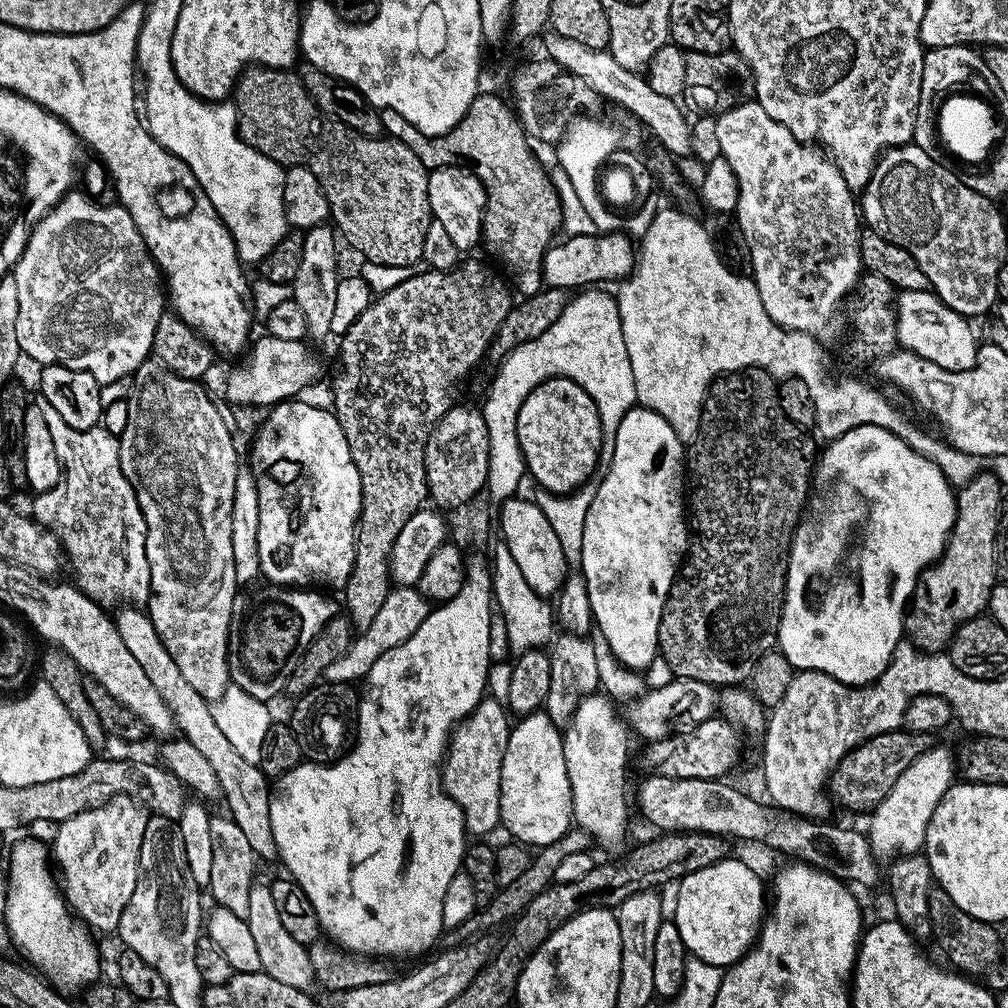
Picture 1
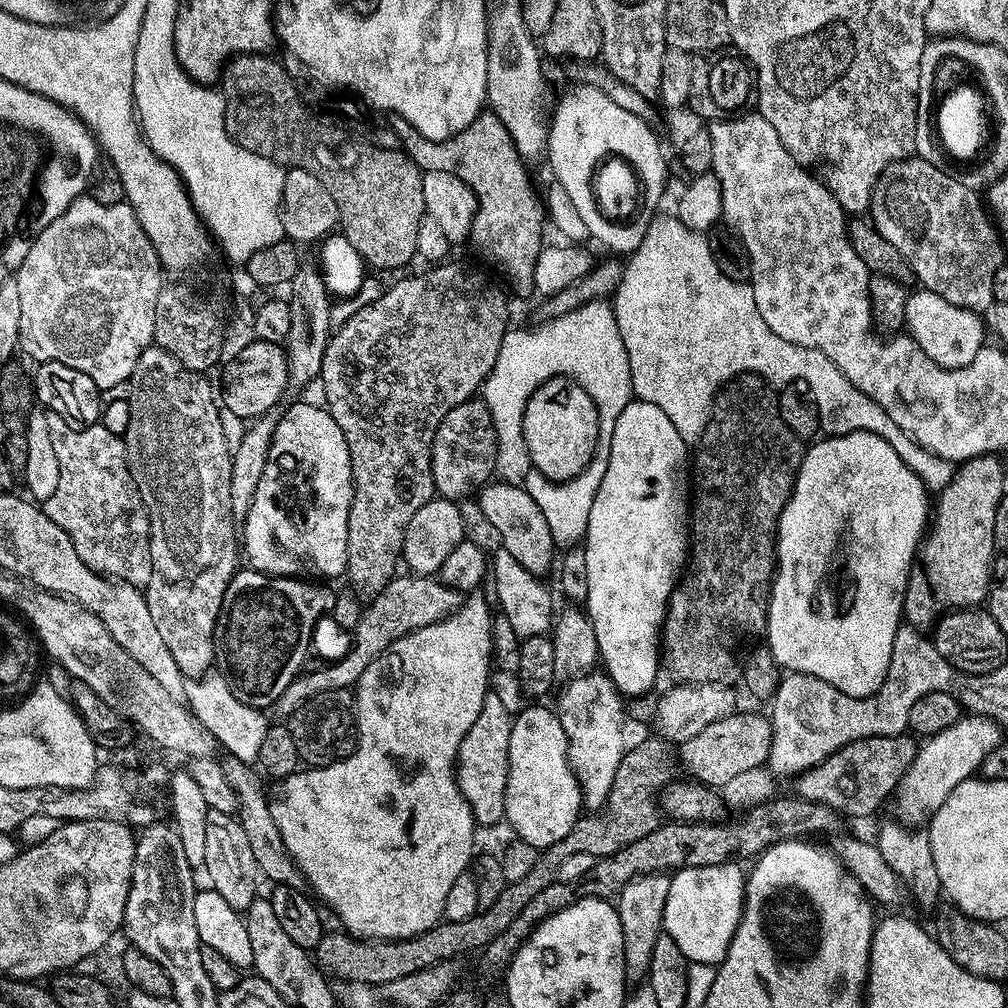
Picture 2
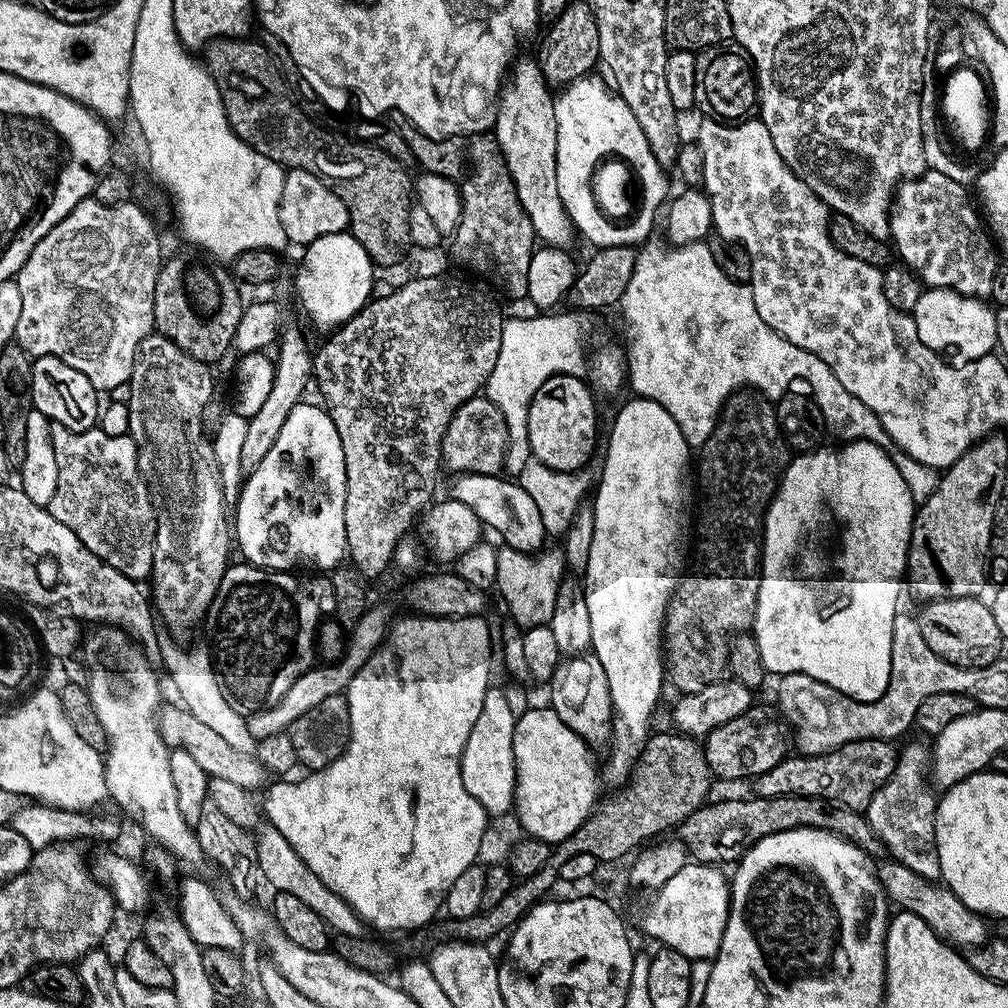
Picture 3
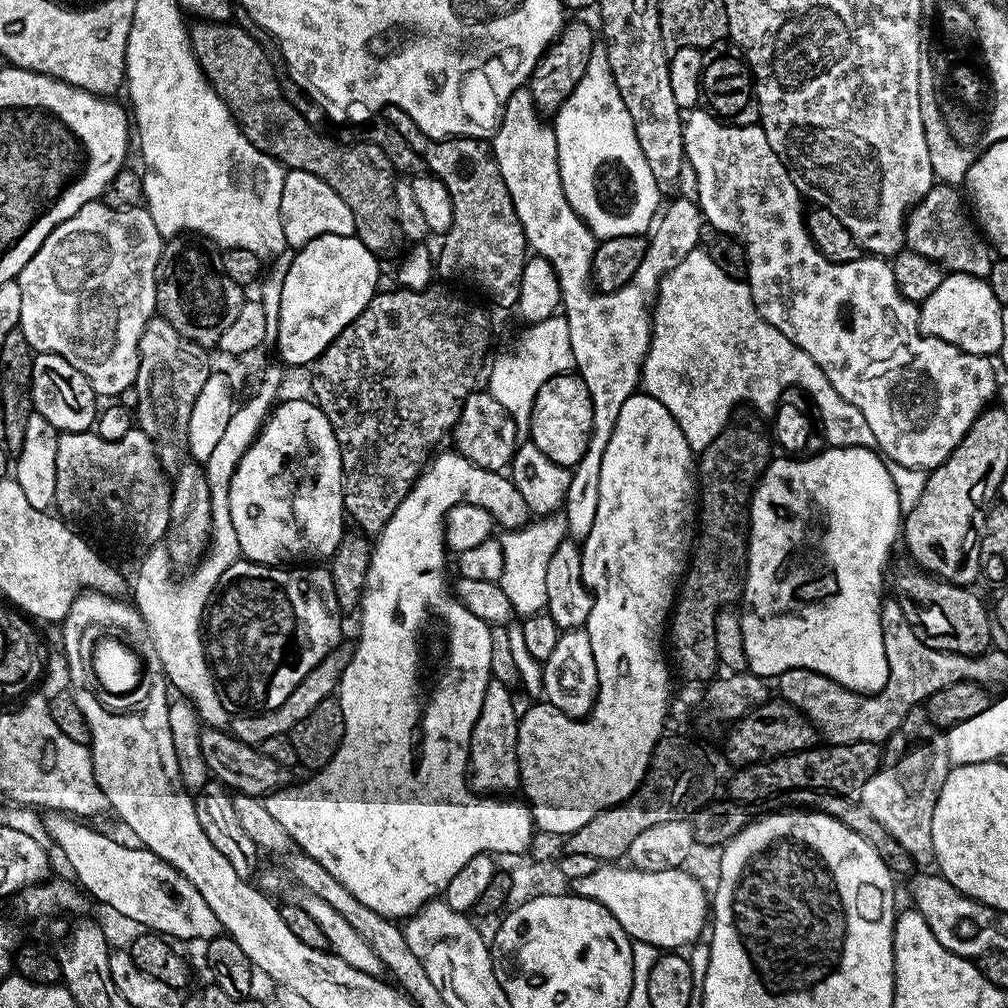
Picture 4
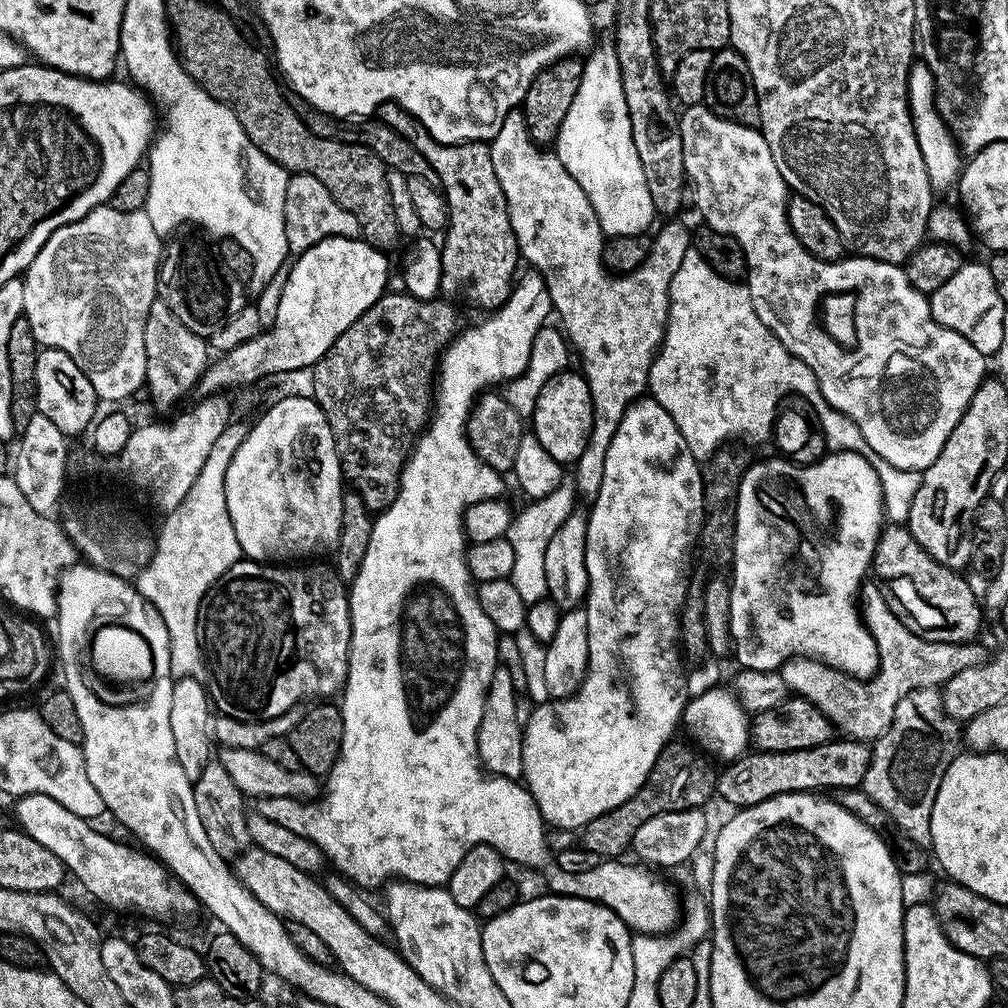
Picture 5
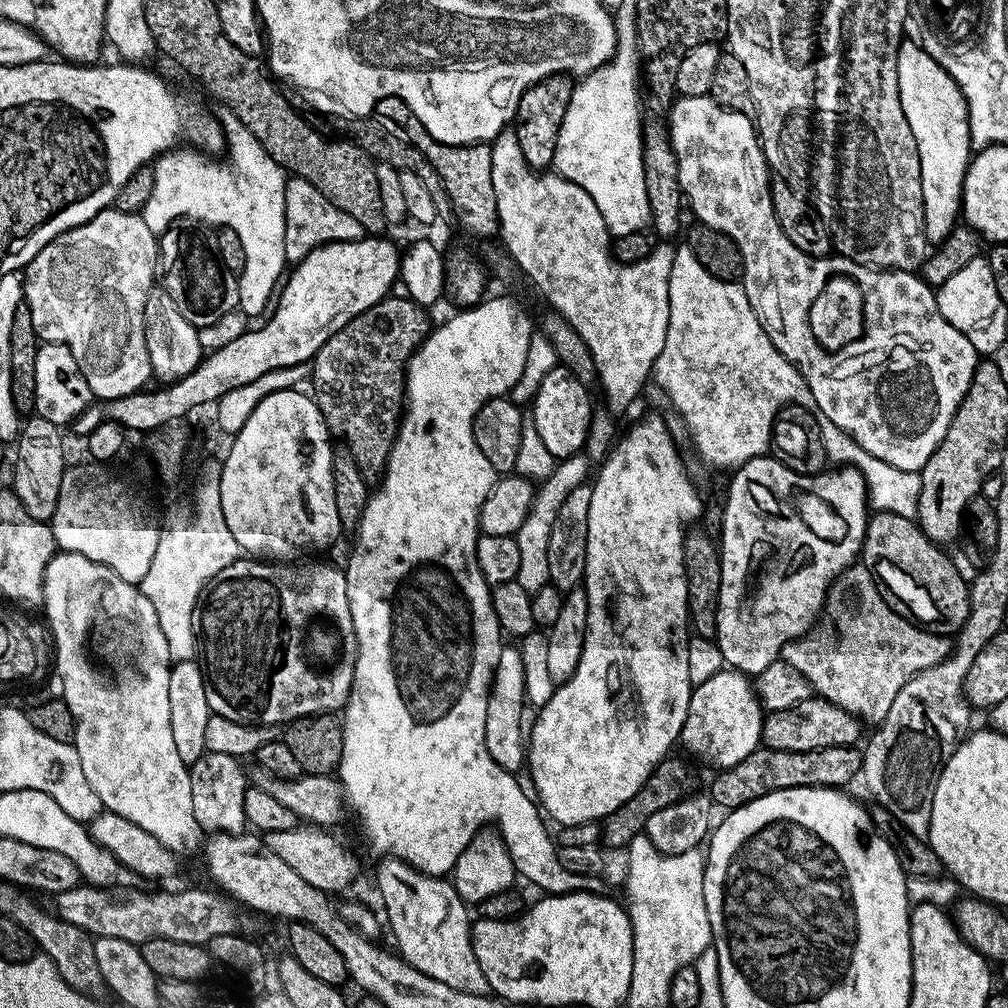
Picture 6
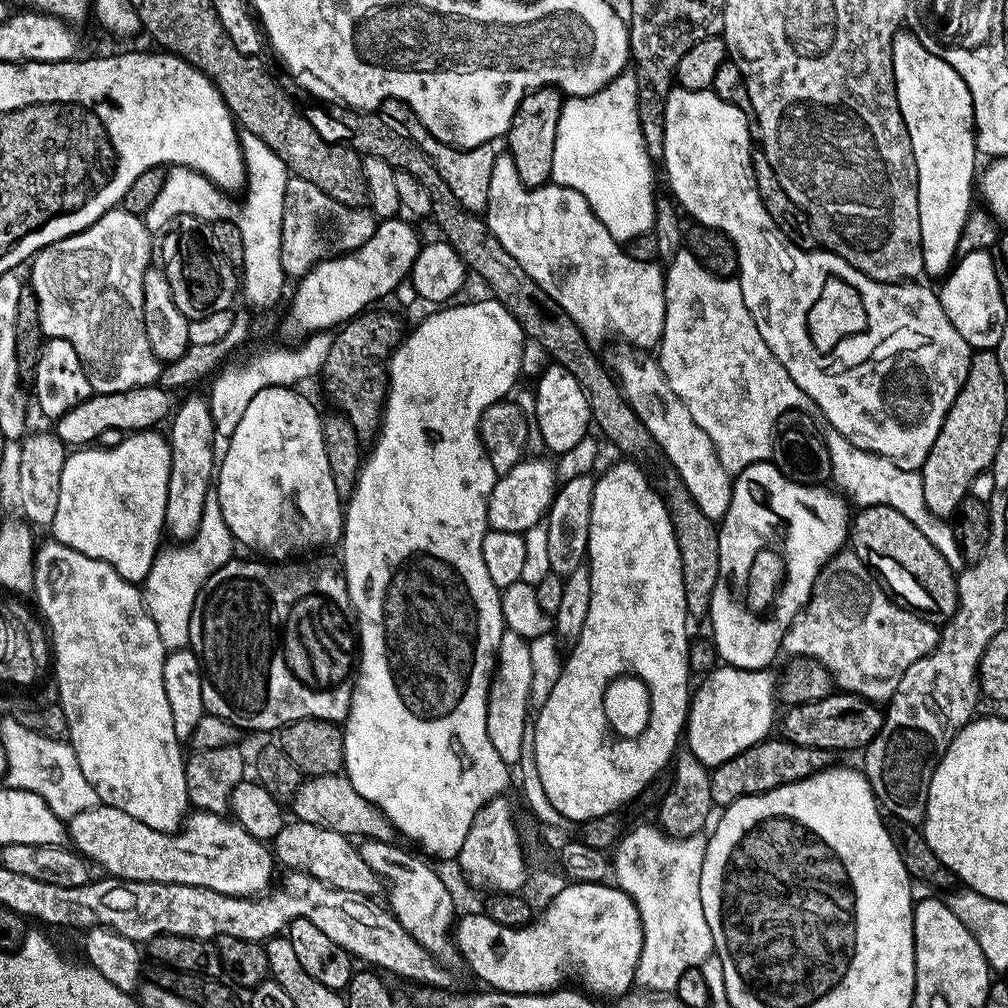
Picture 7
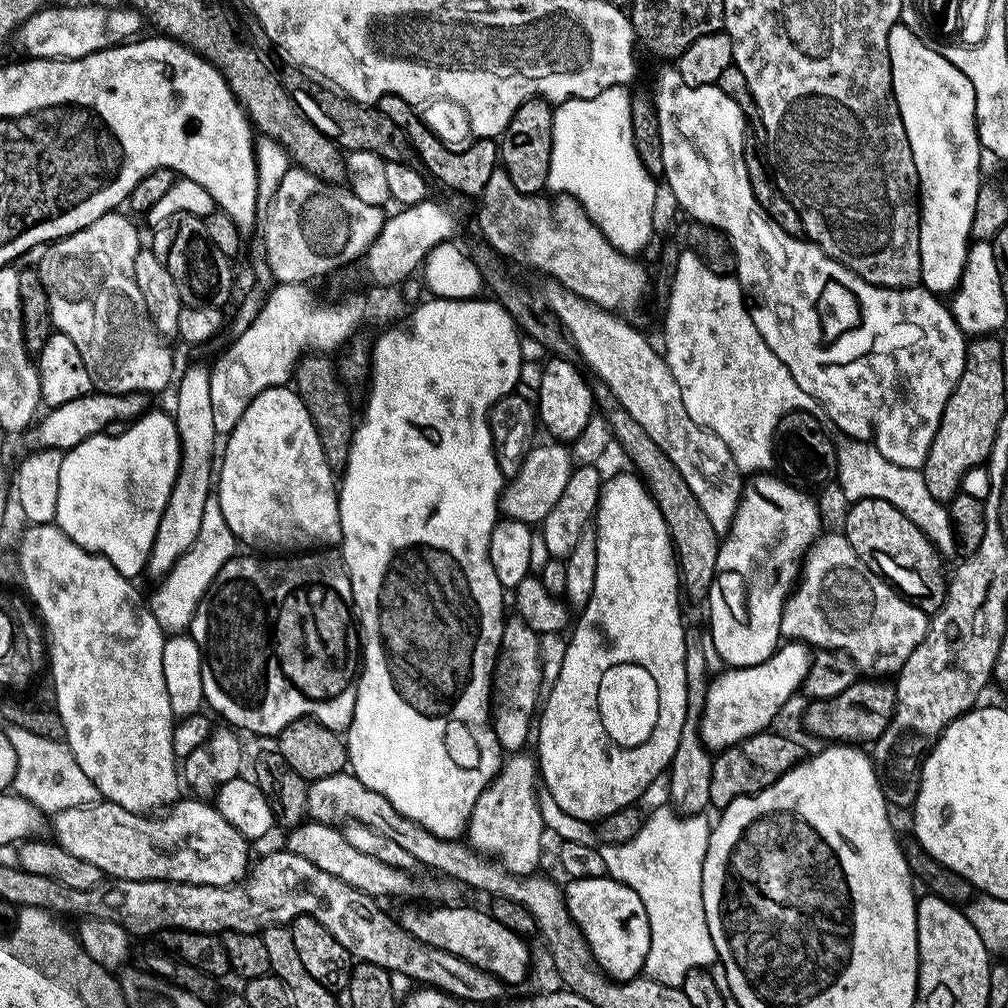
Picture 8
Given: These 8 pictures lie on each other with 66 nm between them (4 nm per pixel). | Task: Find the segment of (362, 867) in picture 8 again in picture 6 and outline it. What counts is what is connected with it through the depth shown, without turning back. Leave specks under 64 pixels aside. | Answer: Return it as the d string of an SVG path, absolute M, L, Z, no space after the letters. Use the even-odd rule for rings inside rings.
M297 826L290 830L263 833L262 839L267 848L274 850L274 854L278 854L278 858L282 858L282 862L286 862L286 866L295 870L305 882L310 882L310 886L335 894L346 891L355 882L360 864L332 834L319 826Z

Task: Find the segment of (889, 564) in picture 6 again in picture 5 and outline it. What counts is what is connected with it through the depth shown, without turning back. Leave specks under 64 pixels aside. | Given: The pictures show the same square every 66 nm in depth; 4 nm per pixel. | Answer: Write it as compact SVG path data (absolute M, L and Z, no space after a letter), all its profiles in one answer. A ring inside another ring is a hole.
M888 526L880 533L880 542L876 546L876 556L872 560L871 571L876 572L874 583L880 589L882 598L886 602L886 606L890 606L890 610L894 610L894 614L902 622L902 626L906 626L914 634L918 634L922 639L930 642L946 642L947 644L966 644L977 639L976 636L980 632L980 608L982 609L982 602L976 597L973 591L967 585L967 578L955 568L947 568L942 566L942 562L938 562L930 554L926 554L926 550L922 550L922 546L918 542L914 542L914 534L910 534L907 527L904 526Z

